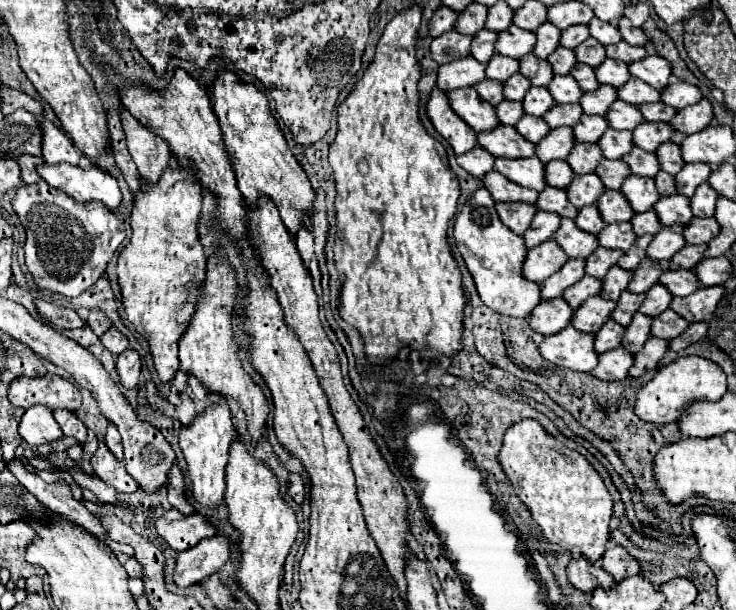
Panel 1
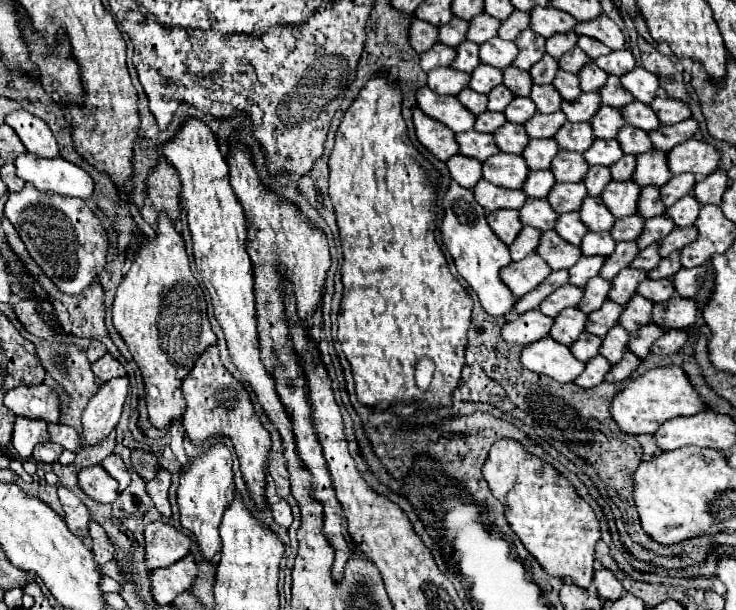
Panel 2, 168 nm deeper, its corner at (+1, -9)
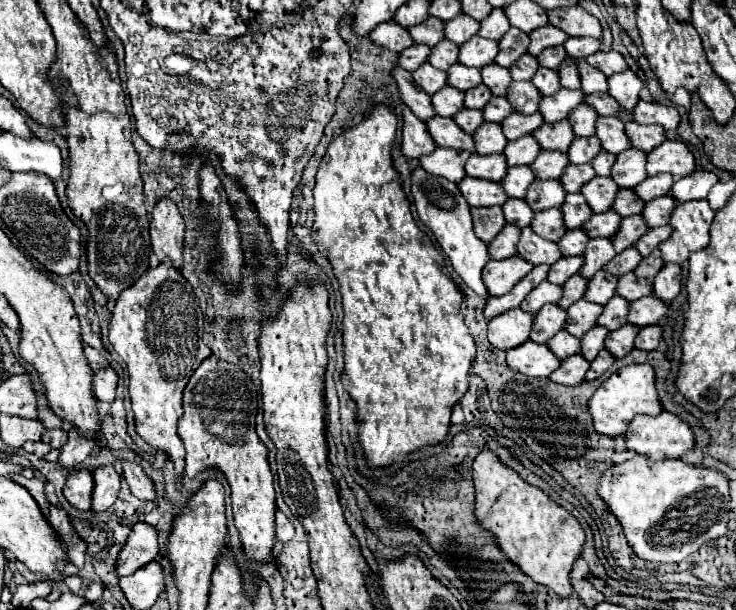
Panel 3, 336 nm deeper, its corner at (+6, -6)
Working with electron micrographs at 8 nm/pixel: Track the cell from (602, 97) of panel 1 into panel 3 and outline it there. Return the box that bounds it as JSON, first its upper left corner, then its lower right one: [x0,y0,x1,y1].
[538,88,584,122]

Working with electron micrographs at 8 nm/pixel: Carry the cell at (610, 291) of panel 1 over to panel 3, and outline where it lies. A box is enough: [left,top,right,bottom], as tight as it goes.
[556,276,588,310]

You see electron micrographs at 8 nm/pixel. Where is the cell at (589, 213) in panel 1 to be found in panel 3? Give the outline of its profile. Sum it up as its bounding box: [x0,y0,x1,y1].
[530,208,566,242]

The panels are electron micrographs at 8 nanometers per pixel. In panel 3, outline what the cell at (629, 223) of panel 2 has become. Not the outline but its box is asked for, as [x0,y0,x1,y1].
[584,210,620,238]

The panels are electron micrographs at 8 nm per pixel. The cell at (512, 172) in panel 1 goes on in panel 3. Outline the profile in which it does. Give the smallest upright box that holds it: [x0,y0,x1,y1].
[464,154,508,182]

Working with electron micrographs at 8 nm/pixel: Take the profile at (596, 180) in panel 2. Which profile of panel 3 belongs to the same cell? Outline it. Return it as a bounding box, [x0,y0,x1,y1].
[560,164,596,192]

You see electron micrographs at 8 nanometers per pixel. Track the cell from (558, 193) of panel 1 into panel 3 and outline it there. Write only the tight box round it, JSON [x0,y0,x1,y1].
[502,200,532,228]

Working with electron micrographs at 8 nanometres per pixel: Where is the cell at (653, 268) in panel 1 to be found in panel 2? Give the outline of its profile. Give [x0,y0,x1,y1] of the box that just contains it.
[609,267,647,305]

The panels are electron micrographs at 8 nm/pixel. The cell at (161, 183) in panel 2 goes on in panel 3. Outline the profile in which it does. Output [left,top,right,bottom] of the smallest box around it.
[150,200,184,270]

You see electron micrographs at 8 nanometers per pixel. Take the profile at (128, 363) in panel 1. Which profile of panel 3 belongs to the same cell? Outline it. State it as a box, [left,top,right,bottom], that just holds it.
[58,428,96,470]

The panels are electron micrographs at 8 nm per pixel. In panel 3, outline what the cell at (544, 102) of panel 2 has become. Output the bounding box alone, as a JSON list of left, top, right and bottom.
[506,82,540,114]

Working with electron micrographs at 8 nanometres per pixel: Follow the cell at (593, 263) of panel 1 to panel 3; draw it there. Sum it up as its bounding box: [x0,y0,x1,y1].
[548,256,584,286]

